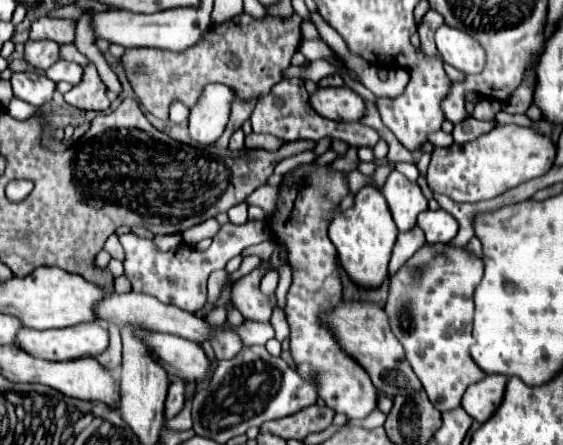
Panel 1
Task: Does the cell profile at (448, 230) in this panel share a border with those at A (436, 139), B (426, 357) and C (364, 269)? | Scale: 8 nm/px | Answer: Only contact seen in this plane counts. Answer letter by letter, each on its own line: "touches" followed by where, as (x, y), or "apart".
A: apart
B: touches (437, 243)
C: apart

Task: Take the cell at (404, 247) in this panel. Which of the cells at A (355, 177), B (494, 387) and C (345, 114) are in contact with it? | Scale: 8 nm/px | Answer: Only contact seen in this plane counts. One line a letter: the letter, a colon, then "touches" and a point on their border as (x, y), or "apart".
A: apart
B: apart
C: apart

